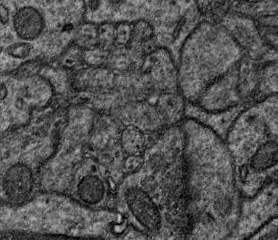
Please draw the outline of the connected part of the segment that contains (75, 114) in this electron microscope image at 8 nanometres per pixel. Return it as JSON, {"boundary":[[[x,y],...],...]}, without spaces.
{"boundary":[[[71,105],[67,109],[66,125],[59,134],[55,153],[39,168],[42,191],[67,194],[74,172],[84,158],[83,146],[88,139],[96,111],[85,105]]]}

